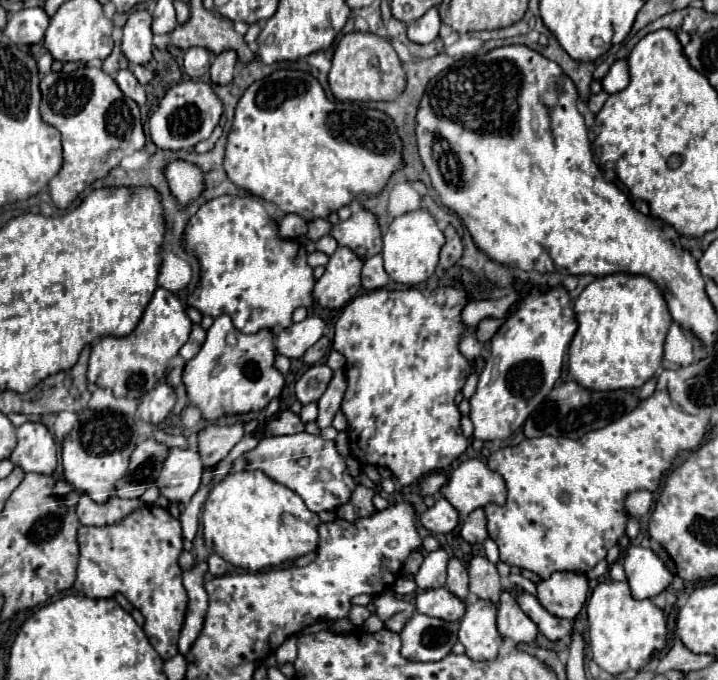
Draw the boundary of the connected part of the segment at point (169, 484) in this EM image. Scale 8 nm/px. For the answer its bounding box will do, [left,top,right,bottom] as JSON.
[156,447,204,505]

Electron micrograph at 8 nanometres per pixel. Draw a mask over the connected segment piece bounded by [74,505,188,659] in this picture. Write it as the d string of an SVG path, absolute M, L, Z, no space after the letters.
M144 505L140 511L124 517L116 525L106 527L80 527L78 529L78 545L80 545L80 563L78 577L74 587L82 589L86 597L112 597L114 593L122 593L142 615L144 615L144 633L160 653L162 659L172 659L178 655L178 637L180 637L180 621L184 625L188 595L182 585L182 569L178 565L178 557L182 553L182 525L174 519L168 509Z

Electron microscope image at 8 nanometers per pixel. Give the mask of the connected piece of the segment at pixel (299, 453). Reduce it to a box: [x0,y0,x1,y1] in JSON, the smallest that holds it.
[246,431,356,513]

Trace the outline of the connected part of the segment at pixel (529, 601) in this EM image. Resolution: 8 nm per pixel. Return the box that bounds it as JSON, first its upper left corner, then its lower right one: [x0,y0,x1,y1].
[518,593,574,641]

